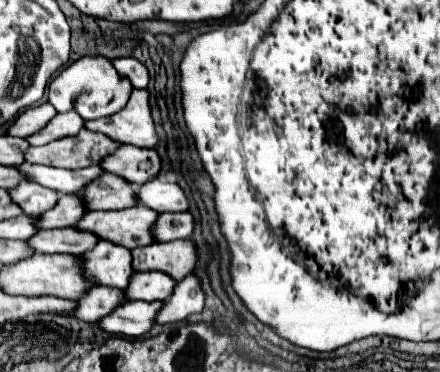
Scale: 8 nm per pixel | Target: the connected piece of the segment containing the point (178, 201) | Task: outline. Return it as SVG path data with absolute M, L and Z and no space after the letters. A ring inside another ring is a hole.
M153 178L147 184L139 186L137 196L141 196L139 204L149 206L157 212L189 210L189 200L187 200L183 188L173 182L161 182L159 178Z

